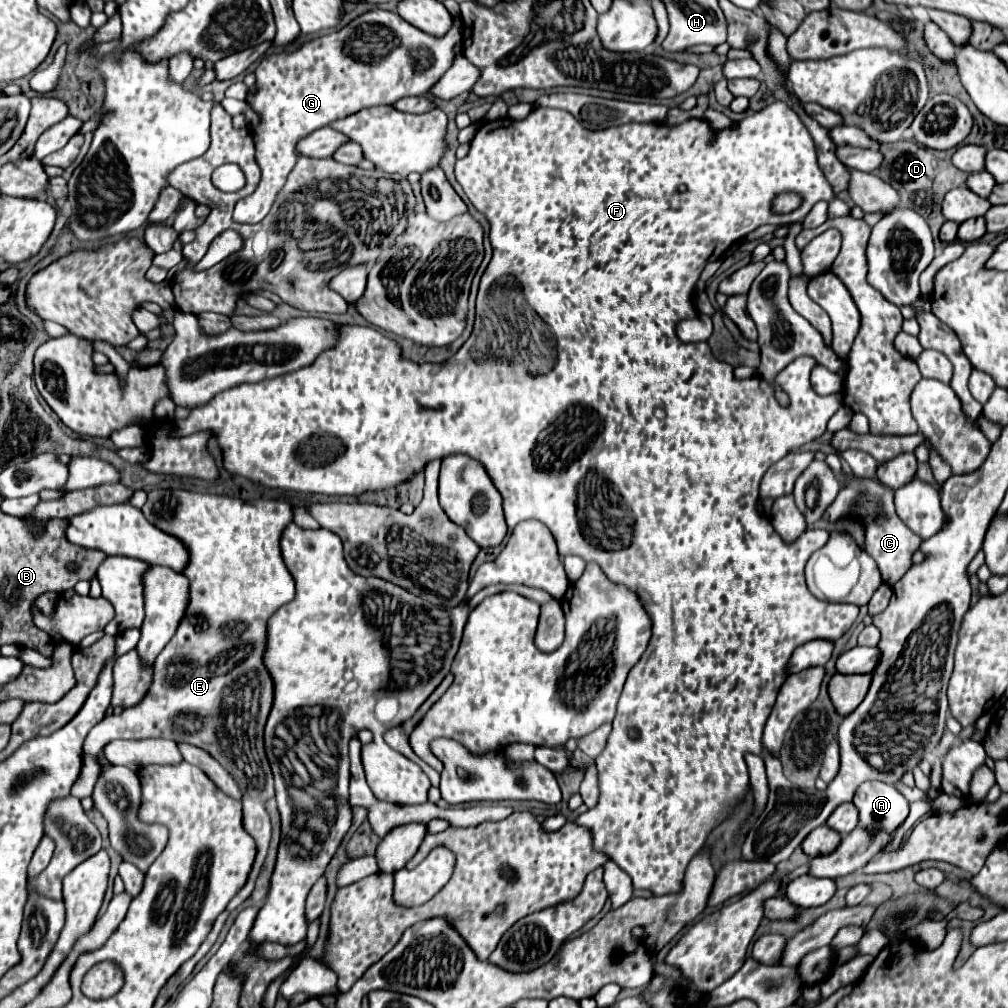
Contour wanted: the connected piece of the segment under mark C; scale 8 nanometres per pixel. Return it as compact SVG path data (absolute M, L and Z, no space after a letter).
M874 479L852 481L848 487L844 487L838 493L834 503L824 511L824 515L828 515L830 521L836 521L844 515L854 515L854 517L864 519L866 523L866 549L864 551L878 563L882 579L888 585L894 585L906 573L906 569L912 565L912 553L918 551L922 543L922 539L914 535L896 515L894 491L886 489L880 481L874 481Z

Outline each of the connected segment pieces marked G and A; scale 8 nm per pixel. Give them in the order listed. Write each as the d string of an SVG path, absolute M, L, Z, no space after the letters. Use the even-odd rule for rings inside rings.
M372 9L354 21L350 21L346 27L342 27L336 33L328 33L322 37L316 37L312 41L306 41L296 51L272 55L260 61L256 67L256 91L246 95L246 103L260 115L260 125L254 129L254 143L256 143L256 157L258 165L262 169L260 185L252 195L246 199L240 199L234 207L234 221L238 223L258 223L262 221L274 201L280 193L290 167L294 167L296 161L296 145L300 139L304 139L308 133L330 125L330 121L338 117L346 117L350 113L356 113L364 107L374 105L392 105L402 97L408 95L426 95L438 79L450 69L454 61L454 45L462 39L462 21L454 19L454 27L446 37L434 39L410 23L406 23L398 13L384 11L384 9Z
M866 781L854 795L854 805L860 811L860 827L872 835L878 831L892 833L908 817L908 801L894 787L880 781Z

